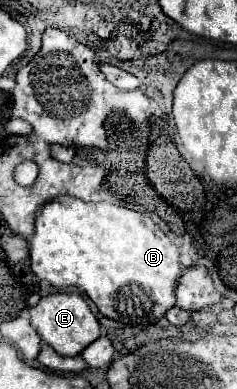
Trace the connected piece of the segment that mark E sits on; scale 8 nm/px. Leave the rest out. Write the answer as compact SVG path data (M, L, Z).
M55 292L43 296L35 308L31 308L31 326L37 334L61 356L77 356L83 348L87 348L93 340L101 336L99 322L87 302L75 292Z

